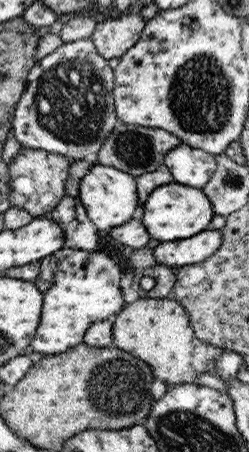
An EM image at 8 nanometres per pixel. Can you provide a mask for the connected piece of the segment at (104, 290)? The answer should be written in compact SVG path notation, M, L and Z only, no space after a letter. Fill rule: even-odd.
M63 248L39 261L39 274L34 280L34 285L41 293L43 304L41 319L38 329L35 330L35 351L47 355L66 353L72 347L81 344L87 327L101 319L113 319L124 307L125 301L120 287L120 279L123 275L121 267L109 255L103 251L83 251L73 248Z

